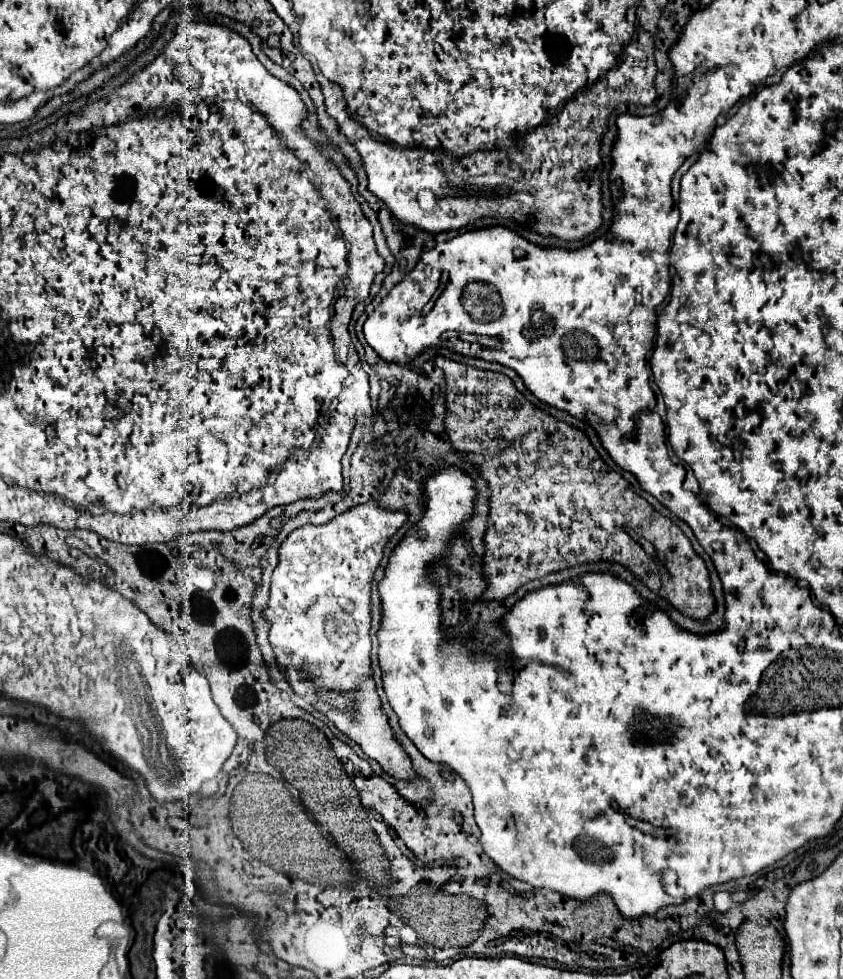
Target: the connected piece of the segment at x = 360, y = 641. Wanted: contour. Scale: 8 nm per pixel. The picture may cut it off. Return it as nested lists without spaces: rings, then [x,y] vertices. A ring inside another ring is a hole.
[[[374,501],[352,507],[350,511],[338,515],[334,521],[326,525],[304,525],[288,533],[288,537],[278,547],[278,565],[272,573],[270,583],[270,599],[262,617],[270,623],[268,641],[276,655],[276,665],[284,673],[286,681],[292,685],[294,693],[304,697],[314,709],[326,715],[336,729],[356,741],[360,749],[374,761],[380,763],[382,771],[386,771],[394,779],[410,781],[418,777],[412,769],[412,761],[408,753],[402,749],[398,739],[388,725],[388,715],[382,709],[380,697],[376,693],[376,683],[372,679],[372,661],[370,661],[370,587],[374,581],[374,571],[384,557],[384,547],[390,537],[404,525],[408,513],[380,509]],[[306,681],[312,681],[314,687],[308,687]],[[316,689],[340,691],[342,695],[354,699],[352,709],[336,709],[326,705],[320,697],[316,697]]]

